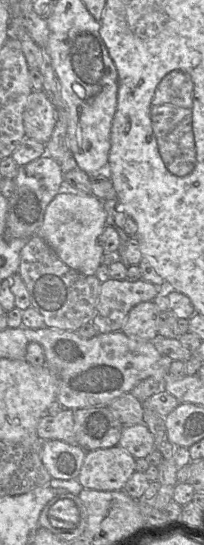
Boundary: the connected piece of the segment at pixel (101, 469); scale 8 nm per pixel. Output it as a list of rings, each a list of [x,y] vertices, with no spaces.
[[[119,445],[86,451],[78,481],[85,489],[122,490],[135,472],[136,459]]]

